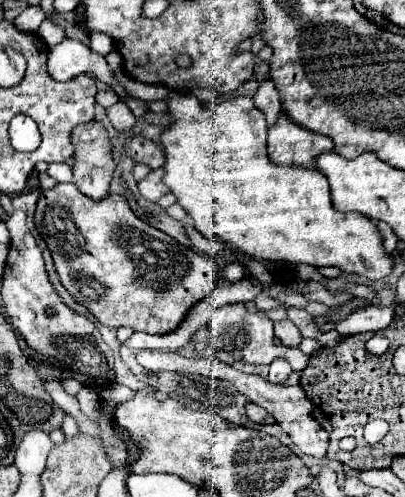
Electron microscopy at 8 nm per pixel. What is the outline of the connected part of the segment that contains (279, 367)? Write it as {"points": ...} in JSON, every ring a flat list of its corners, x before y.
{"points":[[277,358,277,360,273,360,273,364,271,364,271,370,269,370,269,382,273,382,273,384,279,384,279,382,283,382,283,380,287,380,287,376,291,374,291,366,289,366,289,362,285,360,285,358]]}

